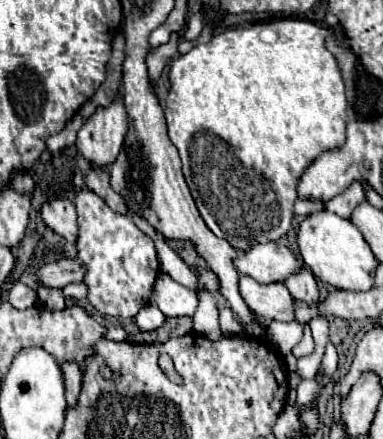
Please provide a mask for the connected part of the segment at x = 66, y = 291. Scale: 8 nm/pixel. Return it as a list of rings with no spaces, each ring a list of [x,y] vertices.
[[[81,283],[65,285],[65,287],[63,287],[63,295],[65,295],[65,299],[79,301],[79,299],[83,299],[83,295],[85,295],[85,287],[81,287]]]

